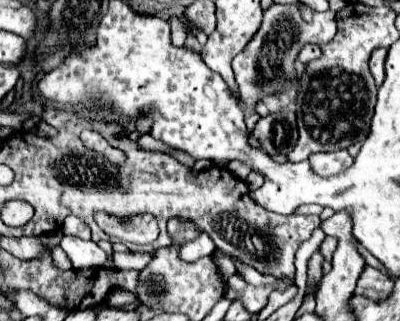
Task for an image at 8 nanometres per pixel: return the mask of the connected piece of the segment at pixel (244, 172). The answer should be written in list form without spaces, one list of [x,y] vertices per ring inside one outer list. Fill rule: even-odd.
[[[237,160],[230,162],[227,168],[232,174],[243,181],[245,181],[247,176],[252,172],[252,168],[250,166],[244,166]]]

